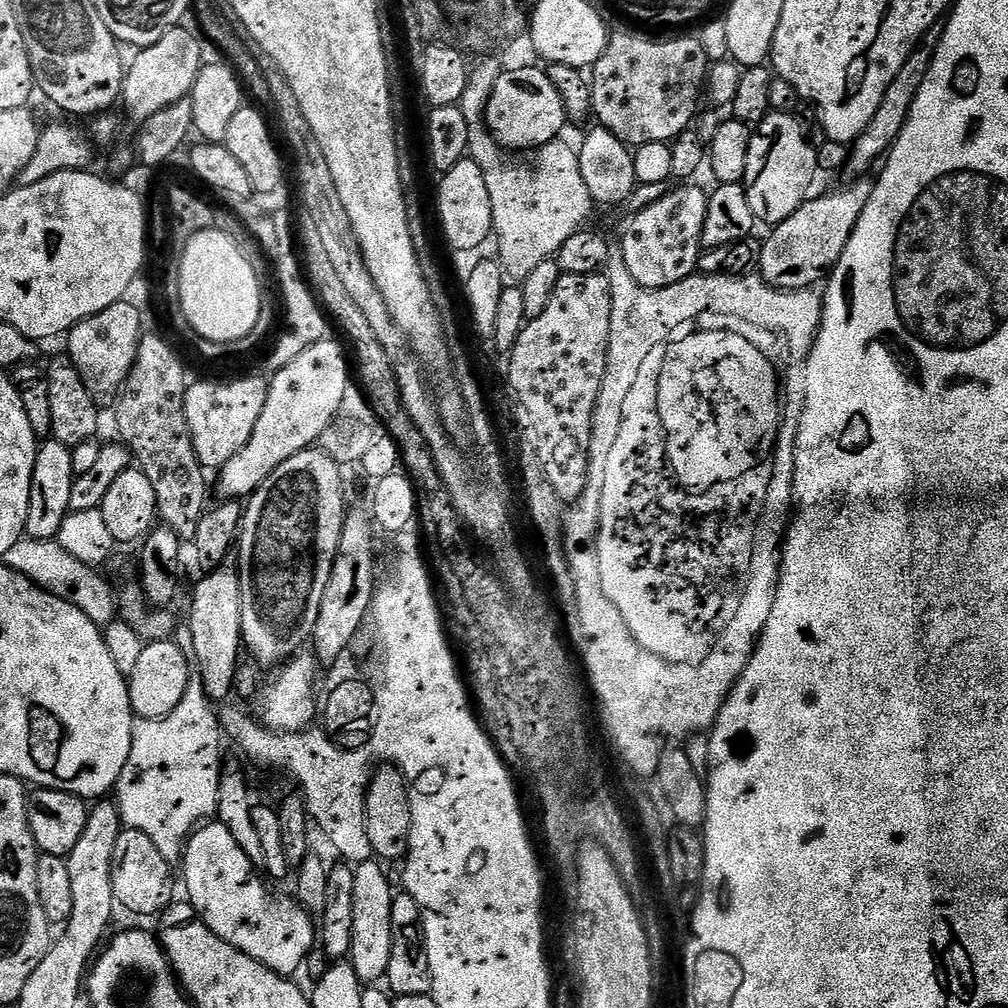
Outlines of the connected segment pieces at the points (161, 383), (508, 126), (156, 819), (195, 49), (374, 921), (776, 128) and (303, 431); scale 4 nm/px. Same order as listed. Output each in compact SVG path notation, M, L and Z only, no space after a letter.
M141 335L132 372L115 405L119 439L134 453L140 471L154 482L159 519L174 529L181 541L192 542L209 501L206 469L194 450L194 438L186 418L190 377L179 354L162 337L148 335Z
M543 67L502 72L490 96L487 111L488 128L501 149L539 150L561 135L564 120L566 113L563 100Z
M200 678L188 683L180 707L166 718L135 721L132 753L118 785L120 816L127 827L146 834L169 862L179 861L189 836L217 815L220 740L220 718Z
M171 28L158 42L137 51L136 58L133 62L131 60L125 73L122 102L126 104L129 116L138 124L191 95L197 74L203 67L201 50L204 44L195 31L192 33L186 28Z
M370 859L355 869L354 926L350 963L352 969L358 974L361 984L365 986L375 985L377 983L375 980L383 981L387 977L392 954L392 902L394 891L392 892L392 884L388 881L388 876L384 873L383 867L385 868L383 863Z
M771 111L752 133L743 186L751 212L761 225L770 228L800 208L819 173L816 148L808 142L796 118L793 113Z
M332 339L318 341L271 377L268 401L262 408L258 426L254 426L254 434L250 434L250 442L219 469L220 492L224 495L221 497L251 497L268 481L270 474L282 466L282 462L313 447L322 432L341 415L340 407L348 396L350 360L345 345Z

